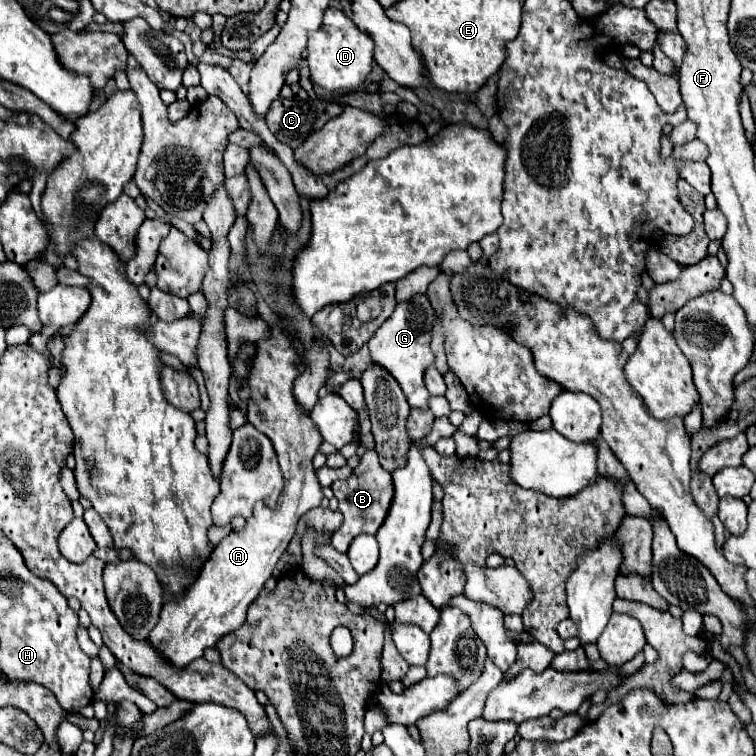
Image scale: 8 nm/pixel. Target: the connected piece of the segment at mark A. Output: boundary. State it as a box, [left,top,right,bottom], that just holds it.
[148,325,324,667]

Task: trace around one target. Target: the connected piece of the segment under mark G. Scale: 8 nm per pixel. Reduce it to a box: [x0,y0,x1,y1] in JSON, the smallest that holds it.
[368,293,436,409]

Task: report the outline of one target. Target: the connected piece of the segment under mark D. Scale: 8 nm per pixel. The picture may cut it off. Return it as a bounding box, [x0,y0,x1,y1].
[308,7,374,93]

